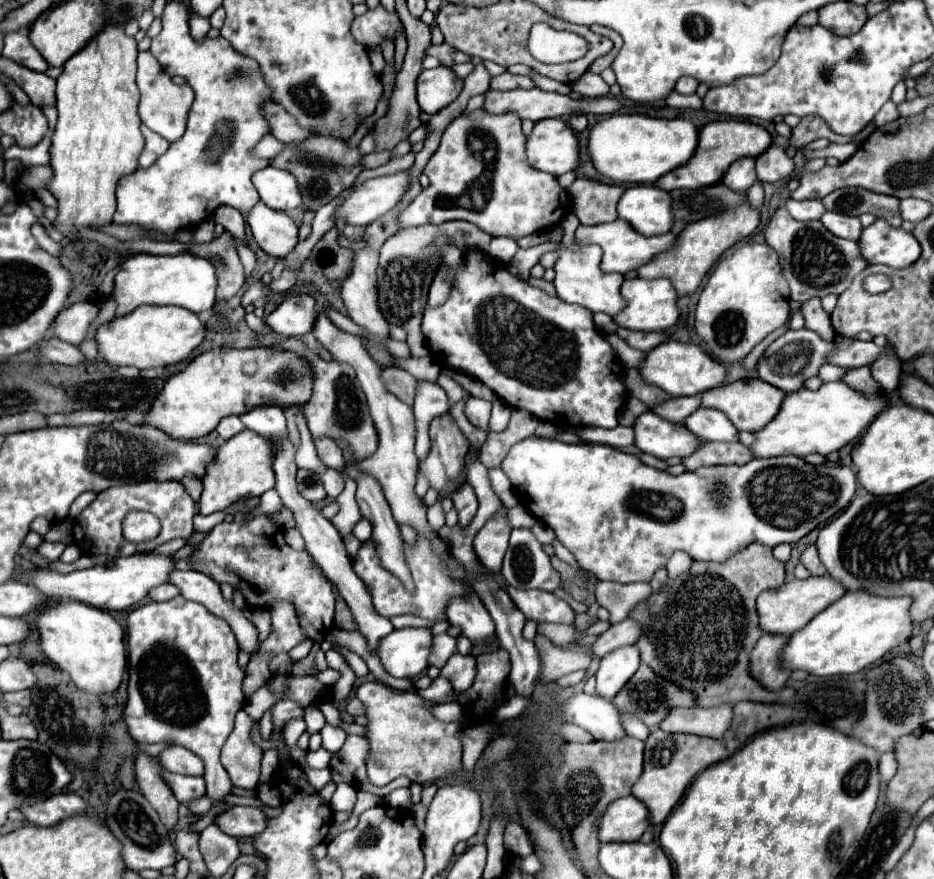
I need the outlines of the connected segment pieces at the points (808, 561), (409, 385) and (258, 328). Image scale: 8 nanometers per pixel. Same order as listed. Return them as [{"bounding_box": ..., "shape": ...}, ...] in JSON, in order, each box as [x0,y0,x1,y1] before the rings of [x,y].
[{"bounding_box":[802,544,826,576],"shape":[[[810,544],[810,546],[802,552],[802,564],[810,570],[810,574],[816,574],[816,576],[826,574],[826,568],[824,568],[824,564],[822,564],[820,558],[818,558],[816,544]]]},{"bounding_box":[382,368,418,406],"shape":[[[390,368],[390,370],[382,370],[382,380],[386,382],[386,388],[392,394],[396,394],[408,406],[414,406],[414,394],[416,394],[418,380],[414,380],[412,374],[400,368]]]},{"bounding_box":[245,312,272,335],"shape":[[[253,312],[246,313],[245,315],[245,321],[248,324],[248,326],[257,334],[265,335],[267,333],[271,333],[272,330],[270,327],[265,323],[265,321],[261,318],[258,318],[255,316]]]}]

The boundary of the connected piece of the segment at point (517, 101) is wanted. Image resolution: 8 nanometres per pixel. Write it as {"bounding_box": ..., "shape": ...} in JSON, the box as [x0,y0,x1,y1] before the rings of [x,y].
{"bounding_box":[484,88,620,122],"shape":[[[540,88],[532,90],[510,90],[510,92],[500,92],[500,90],[488,90],[484,94],[484,106],[486,112],[490,114],[508,114],[514,112],[520,120],[530,120],[530,122],[540,122],[544,118],[560,118],[568,114],[614,114],[620,108],[620,100],[612,96],[602,96],[602,98],[590,98],[590,100],[572,100],[570,96],[562,96],[556,92],[542,92]]]}

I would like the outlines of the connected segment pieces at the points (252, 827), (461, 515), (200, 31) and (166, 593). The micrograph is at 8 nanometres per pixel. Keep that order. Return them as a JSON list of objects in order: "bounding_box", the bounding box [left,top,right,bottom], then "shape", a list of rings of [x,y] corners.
[{"bounding_box":[214,806,266,838],"shape":[[[226,806],[214,818],[214,824],[228,836],[252,838],[264,830],[266,816],[254,806]]]},{"bounding_box":[452,484,478,528],"shape":[[[464,484],[458,492],[454,492],[452,502],[454,502],[454,508],[458,510],[458,526],[466,528],[478,510],[478,500],[472,486]]]},{"bounding_box":[190,12,210,40],"shape":[[[190,12],[190,32],[196,40],[202,40],[206,36],[206,32],[210,30],[210,20],[208,18],[202,18],[194,12]]]},{"bounding_box":[148,584,178,600],"shape":[[[162,584],[162,586],[156,586],[154,590],[150,590],[148,596],[152,600],[170,600],[170,598],[178,596],[178,588],[176,586],[170,586],[170,584],[166,584],[166,586]]]}]

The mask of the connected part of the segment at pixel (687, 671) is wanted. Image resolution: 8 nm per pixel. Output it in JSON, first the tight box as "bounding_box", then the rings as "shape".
{"bounding_box":[628,542,794,706],"shape":[[[760,542],[748,544],[744,550],[732,554],[726,562],[698,562],[694,560],[690,570],[678,578],[668,578],[666,586],[660,592],[654,592],[648,600],[640,602],[628,618],[640,622],[644,626],[644,634],[636,640],[636,648],[640,650],[640,660],[648,664],[658,676],[664,680],[688,690],[698,702],[698,706],[718,706],[722,702],[790,702],[794,696],[792,686],[784,686],[778,692],[766,690],[758,680],[750,676],[750,652],[758,638],[762,636],[762,628],[758,626],[756,598],[764,590],[774,590],[784,584],[786,568],[784,562],[776,560],[770,552],[770,546]]]}

